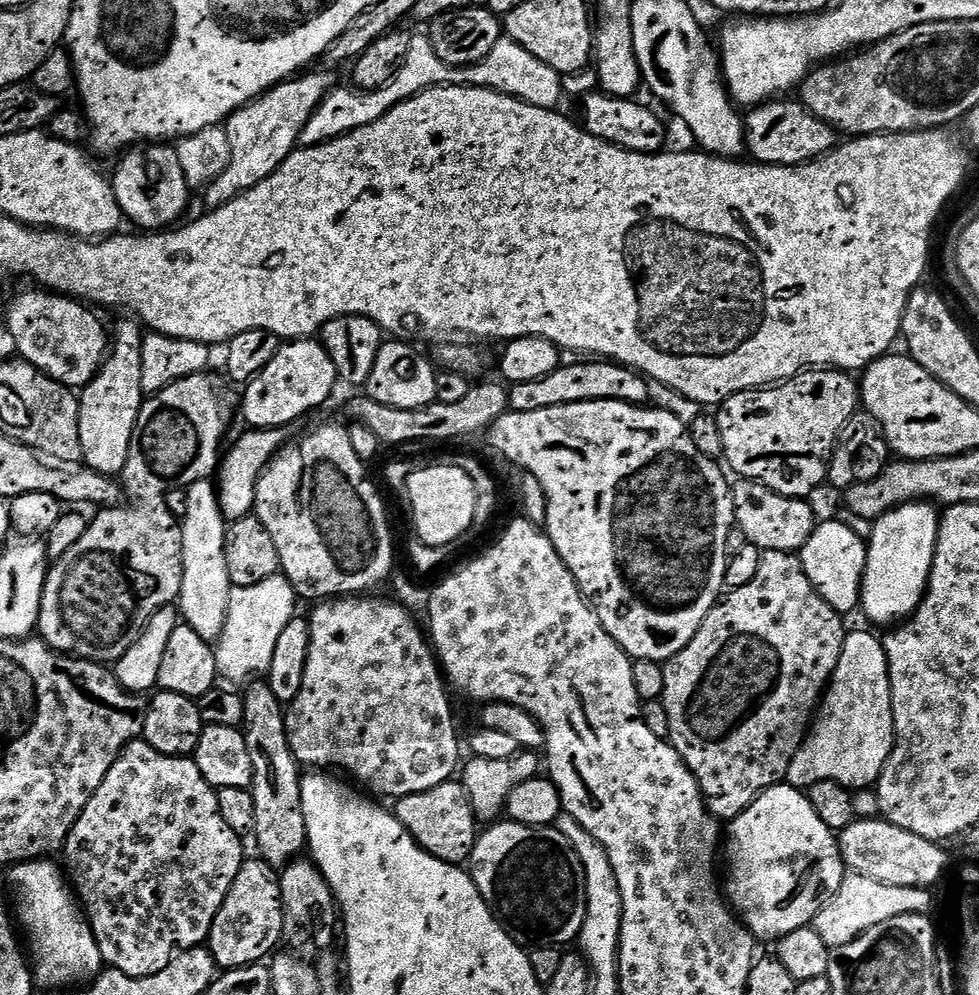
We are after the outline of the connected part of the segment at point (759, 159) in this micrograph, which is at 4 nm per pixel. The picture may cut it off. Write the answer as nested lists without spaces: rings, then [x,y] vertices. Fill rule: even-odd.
[[[773,98],[757,104],[746,116],[746,152],[757,164],[809,164],[837,147],[835,128],[819,120],[795,99],[788,99],[792,98]]]

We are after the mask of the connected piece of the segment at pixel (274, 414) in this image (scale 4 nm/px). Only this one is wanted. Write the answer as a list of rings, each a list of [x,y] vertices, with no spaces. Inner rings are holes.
[[[305,338],[279,345],[280,353],[273,355],[264,369],[253,376],[243,389],[242,412],[252,428],[284,428],[299,416],[320,408],[332,396],[338,385],[336,367],[323,343],[316,338]]]

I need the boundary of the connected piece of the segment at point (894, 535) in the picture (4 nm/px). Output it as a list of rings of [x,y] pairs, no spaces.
[[[909,502],[887,512],[871,525],[872,537],[869,535],[866,540],[868,561],[864,585],[860,587],[860,603],[862,612],[874,623],[895,625],[911,617],[924,603],[932,579],[932,565],[938,560],[936,539],[940,537],[941,517],[935,510],[928,502]]]

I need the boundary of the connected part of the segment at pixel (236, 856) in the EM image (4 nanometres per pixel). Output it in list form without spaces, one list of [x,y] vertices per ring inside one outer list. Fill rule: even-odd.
[[[137,738],[116,757],[114,766],[102,778],[102,786],[90,798],[90,802],[82,810],[78,822],[72,827],[72,833],[64,843],[62,857],[68,863],[66,876],[88,917],[88,925],[92,928],[94,938],[98,942],[100,959],[109,969],[121,972],[127,976],[146,978],[150,974],[158,974],[158,970],[166,970],[173,956],[191,948],[199,948],[212,935],[212,923],[218,910],[224,904],[230,886],[234,886],[234,878],[238,878],[238,870],[246,859],[244,853],[245,841],[230,826],[226,826],[226,818],[222,818],[220,798],[217,789],[202,778],[195,759],[187,756],[167,756],[154,746],[150,746],[143,738]]]

